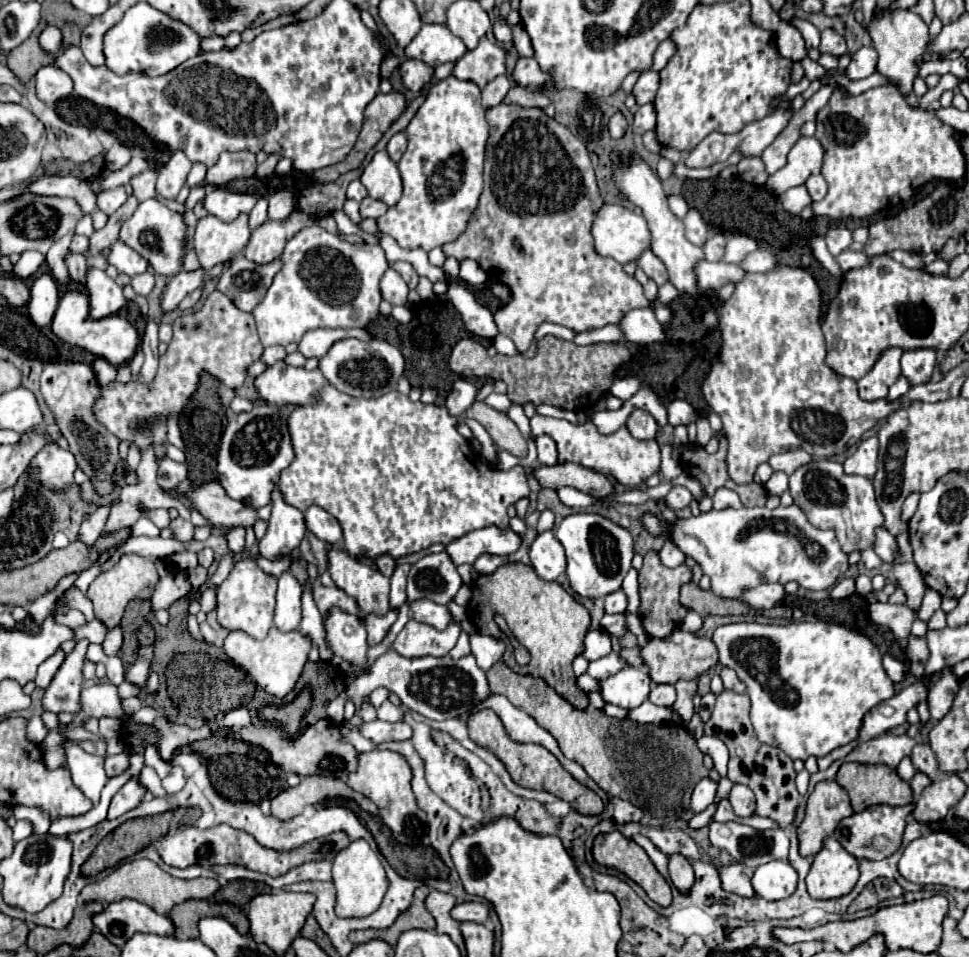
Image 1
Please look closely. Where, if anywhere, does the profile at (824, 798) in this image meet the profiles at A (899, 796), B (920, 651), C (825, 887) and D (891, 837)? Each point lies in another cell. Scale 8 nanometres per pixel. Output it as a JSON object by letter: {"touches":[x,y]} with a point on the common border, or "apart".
{"A":{"touches":[846,794]},"B":"apart","C":{"touches":[822,845]},"D":{"touches":[840,821]}}

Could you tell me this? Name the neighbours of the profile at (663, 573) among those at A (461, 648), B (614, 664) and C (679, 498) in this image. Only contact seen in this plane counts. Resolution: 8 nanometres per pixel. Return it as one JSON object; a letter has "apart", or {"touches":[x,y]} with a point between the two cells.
{"A":"apart","B":"apart","C":"apart"}

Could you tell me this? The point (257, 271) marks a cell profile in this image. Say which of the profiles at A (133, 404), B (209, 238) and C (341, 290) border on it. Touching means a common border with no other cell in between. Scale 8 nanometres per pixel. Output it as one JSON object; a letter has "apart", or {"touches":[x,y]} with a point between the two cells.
{"A":{"touches":[231,301]},"B":{"touches":[234,257]},"C":{"touches":[270,285]}}

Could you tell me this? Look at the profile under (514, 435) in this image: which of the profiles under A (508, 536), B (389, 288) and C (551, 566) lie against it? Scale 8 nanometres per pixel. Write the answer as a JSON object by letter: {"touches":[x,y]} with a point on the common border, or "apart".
{"A":"apart","B":"apart","C":"apart"}

